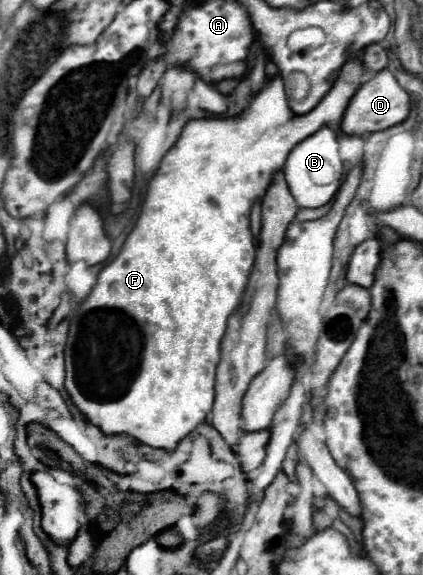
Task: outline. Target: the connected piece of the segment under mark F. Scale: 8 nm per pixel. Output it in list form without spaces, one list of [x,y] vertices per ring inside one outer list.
[[[358,58],[348,60],[332,90],[304,116],[296,116],[288,108],[282,78],[276,76],[264,84],[238,118],[190,120],[184,126],[180,140],[162,158],[156,176],[150,180],[142,214],[120,254],[100,270],[92,294],[78,306],[70,320],[64,350],[64,386],[90,424],[108,436],[128,434],[146,446],[172,452],[182,438],[208,418],[214,402],[220,342],[228,316],[242,300],[256,256],[248,224],[250,206],[264,196],[274,172],[284,166],[286,156],[300,140],[322,126],[340,126],[362,74],[362,62]]]

